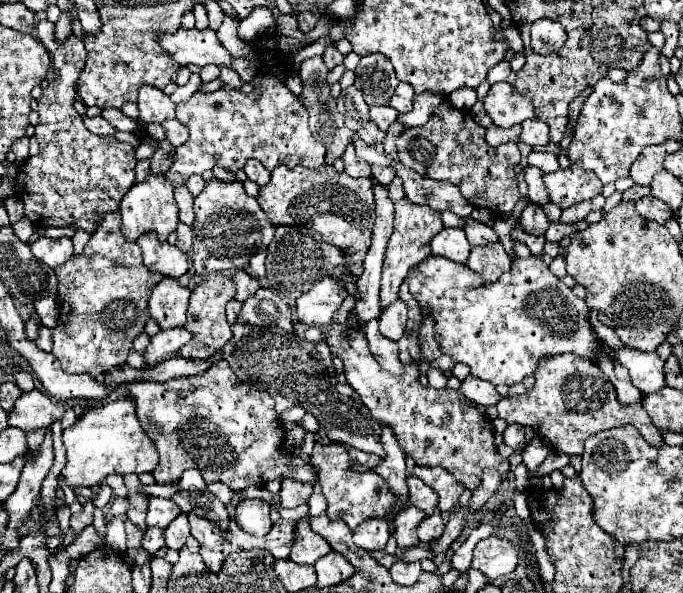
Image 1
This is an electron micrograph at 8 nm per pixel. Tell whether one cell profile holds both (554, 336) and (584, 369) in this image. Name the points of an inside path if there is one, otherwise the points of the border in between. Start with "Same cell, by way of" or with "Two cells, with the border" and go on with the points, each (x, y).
Two cells, with the border (534, 375), (534, 372), (538, 367), (539, 361), (548, 356), (557, 356), (560, 354), (570, 353), (574, 356), (586, 357), (587, 359), (595, 361)

